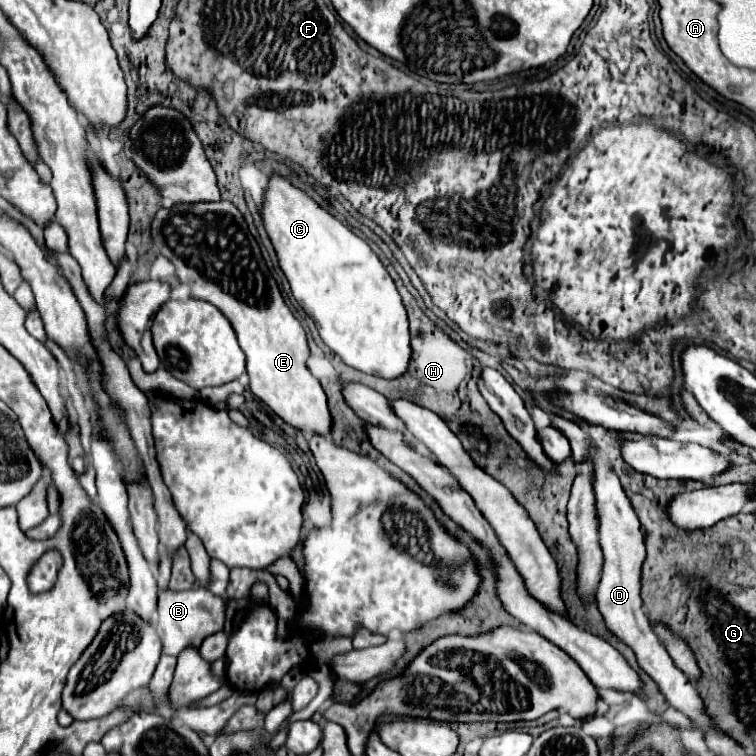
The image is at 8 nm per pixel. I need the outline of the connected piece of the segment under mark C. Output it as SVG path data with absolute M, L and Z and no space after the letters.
M272 176L264 198L266 202L262 206L262 220L274 244L274 250L278 254L280 268L290 282L296 302L314 320L322 342L332 352L336 352L344 364L360 372L388 378L388 380L404 376L408 372L408 364L412 356L406 308L394 286L394 280L390 278L390 274L386 272L378 256L348 226L344 226L340 220L330 216L306 192L298 190L288 180L280 176Z

